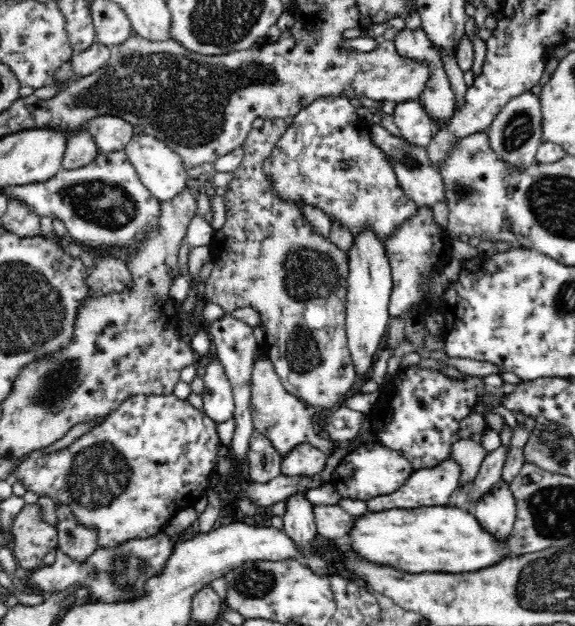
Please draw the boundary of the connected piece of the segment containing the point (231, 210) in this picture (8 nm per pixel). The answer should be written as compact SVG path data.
M266 118L262 128L252 128L247 133L246 141L242 144L244 159L233 172L233 178L222 197L226 223L213 232L213 238L207 244L210 252L214 252L213 271L207 280L201 281L201 298L202 302L218 304L228 314L236 308L255 308L266 331L263 346L284 388L314 411L331 408L356 384L357 371L348 349L345 329L349 256L329 238L316 234L312 224L304 217L302 208L276 195L264 175L264 162L287 128L284 119Z

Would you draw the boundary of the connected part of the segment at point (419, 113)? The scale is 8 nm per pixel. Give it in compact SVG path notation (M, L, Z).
M409 100L398 104L392 116L403 139L419 147L429 146L436 134L436 127L420 100Z

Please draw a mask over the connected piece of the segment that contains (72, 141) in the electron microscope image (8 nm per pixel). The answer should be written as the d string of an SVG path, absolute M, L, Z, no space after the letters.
M86 129L79 130L67 138L67 148L62 162L63 169L74 170L93 162L99 151L94 142L94 138Z

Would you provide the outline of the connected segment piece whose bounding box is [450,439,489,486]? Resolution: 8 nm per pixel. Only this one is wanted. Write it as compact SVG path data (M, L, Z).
M460 439L452 445L451 459L460 465L461 475L459 485L464 486L468 482L473 482L481 467L481 462L489 452L484 450L481 443L473 439Z

